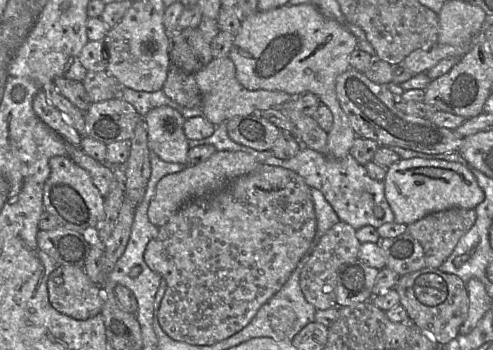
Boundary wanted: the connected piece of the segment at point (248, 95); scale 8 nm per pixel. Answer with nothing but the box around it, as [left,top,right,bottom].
[194,58,300,125]

